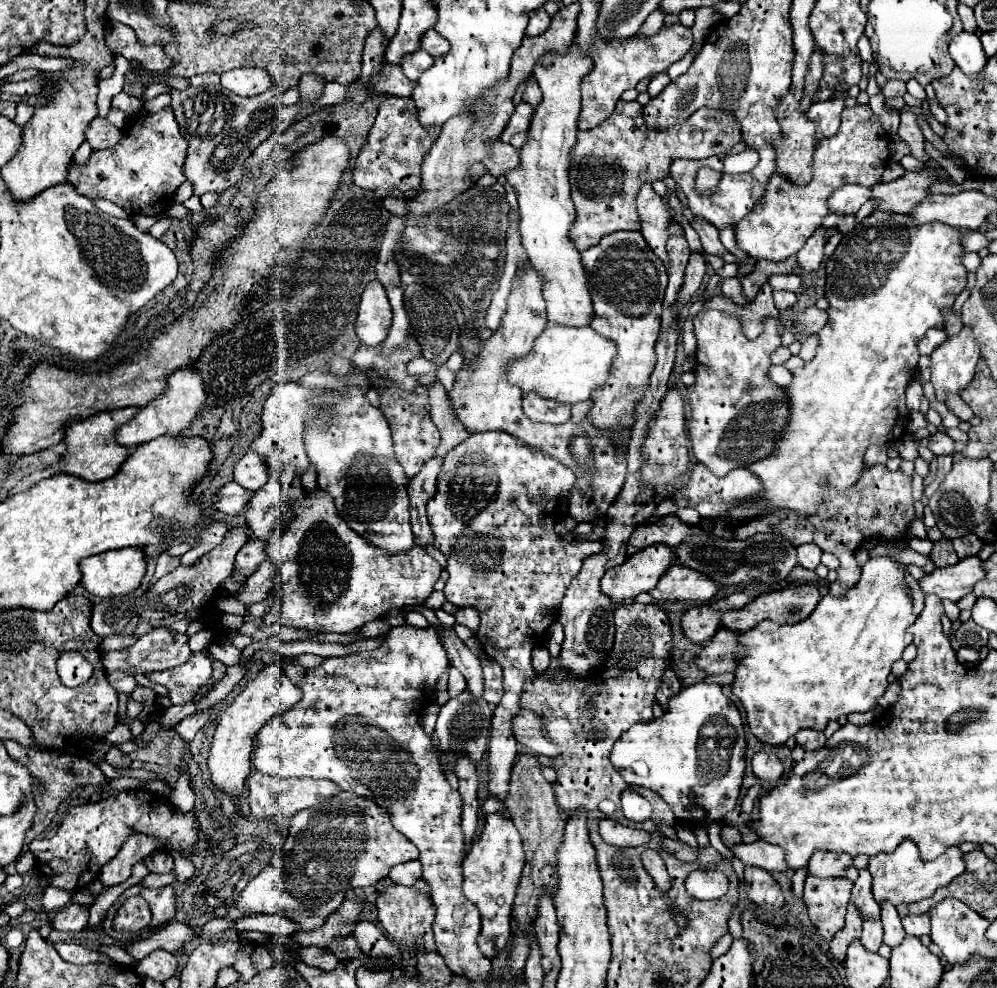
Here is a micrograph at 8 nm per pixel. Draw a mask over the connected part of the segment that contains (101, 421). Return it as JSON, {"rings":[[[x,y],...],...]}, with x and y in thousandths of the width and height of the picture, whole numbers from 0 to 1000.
{"rings":[[[121,413],[121,415],[111,415],[111,417],[99,417],[87,425],[73,427],[73,431],[67,433],[67,457],[63,460],[67,464],[67,472],[63,478],[85,484],[89,488],[101,488],[105,484],[111,484],[117,480],[117,474],[127,466],[129,453],[119,449],[115,445],[115,437],[127,429],[133,421],[137,421],[141,413]]]}

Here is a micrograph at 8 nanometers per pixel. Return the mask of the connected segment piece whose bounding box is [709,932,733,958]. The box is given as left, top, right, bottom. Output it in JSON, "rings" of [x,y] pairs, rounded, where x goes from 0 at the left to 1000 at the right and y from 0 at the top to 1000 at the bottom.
{"rings":[[[729,943],[729,945],[725,945],[719,953],[717,953],[717,960],[713,960],[713,964],[711,964],[711,968],[713,970],[721,970],[723,966],[727,966],[729,962],[731,962],[731,957],[733,957],[733,953],[735,953],[735,947],[733,947],[733,943]]]}

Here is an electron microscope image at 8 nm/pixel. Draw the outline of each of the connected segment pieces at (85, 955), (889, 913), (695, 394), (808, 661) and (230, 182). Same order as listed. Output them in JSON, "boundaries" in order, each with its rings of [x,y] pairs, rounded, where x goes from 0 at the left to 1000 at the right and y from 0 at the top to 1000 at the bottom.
{"boundaries":[[[[55,953],[53,960],[59,964],[59,968],[67,974],[73,974],[73,976],[91,976],[91,974],[105,974],[105,976],[115,976],[113,972],[109,972],[107,968],[99,966],[99,964],[93,964],[89,960],[83,960],[83,957],[77,957],[77,955],[71,955],[71,953]]],[[[890,911],[884,913],[884,933],[886,933],[886,939],[888,939],[886,953],[890,957],[894,957],[894,960],[904,955],[904,951],[908,947],[908,941],[904,937],[904,931],[902,931],[902,925],[900,925],[898,917],[892,915]]],[[[707,312],[703,318],[695,322],[695,336],[699,342],[699,368],[709,370],[703,372],[703,377],[697,377],[699,385],[695,391],[689,393],[689,401],[693,409],[691,441],[695,449],[695,460],[717,482],[727,482],[737,474],[745,474],[759,466],[765,466],[767,462],[773,462],[777,457],[777,449],[783,445],[791,429],[791,419],[793,419],[791,401],[787,393],[779,391],[771,383],[771,372],[775,370],[773,358],[783,350],[783,340],[779,336],[779,324],[767,320],[765,338],[759,344],[749,344],[749,340],[745,338],[743,322],[715,312]]],[[[876,563],[868,569],[866,577],[864,577],[864,585],[862,589],[852,595],[848,599],[848,603],[840,605],[840,603],[834,603],[834,601],[827,601],[819,615],[813,619],[813,623],[809,623],[807,628],[799,630],[799,632],[779,632],[779,630],[773,630],[773,628],[765,628],[763,632],[759,632],[757,636],[749,638],[743,642],[743,652],[749,654],[749,660],[743,668],[743,672],[739,674],[737,678],[737,690],[735,690],[735,702],[743,709],[747,721],[749,721],[749,731],[751,731],[751,737],[753,741],[763,749],[763,751],[771,751],[771,753],[787,753],[787,749],[791,745],[795,745],[799,739],[803,737],[819,737],[819,739],[825,739],[829,735],[831,729],[836,727],[842,727],[844,723],[854,723],[854,721],[872,721],[882,704],[890,698],[892,690],[890,690],[890,684],[894,682],[894,674],[896,670],[900,670],[908,658],[908,654],[912,654],[916,650],[916,642],[912,640],[912,634],[920,628],[920,623],[916,621],[916,605],[910,601],[910,589],[908,585],[912,583],[912,577],[910,577],[910,571],[906,571],[904,567],[900,567],[898,563]]],[[[194,87],[172,91],[174,115],[184,140],[190,144],[184,174],[194,186],[194,196],[226,194],[244,180],[246,162],[252,154],[274,136],[274,117],[280,109],[282,91],[278,87],[252,99],[234,97],[222,87]]]]}

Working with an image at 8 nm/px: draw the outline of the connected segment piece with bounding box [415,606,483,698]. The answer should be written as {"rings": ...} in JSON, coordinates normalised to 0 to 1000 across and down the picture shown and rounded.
{"rings":[[[416,613],[416,617],[422,619],[430,628],[430,632],[438,632],[442,636],[442,640],[444,640],[442,648],[444,648],[444,654],[448,656],[448,664],[450,664],[452,672],[458,678],[462,678],[462,682],[466,684],[468,698],[472,700],[472,704],[482,706],[484,704],[484,676],[482,676],[480,666],[458,646],[454,636],[444,636],[438,630],[434,617],[428,617],[428,615],[422,615],[422,613]]]}

